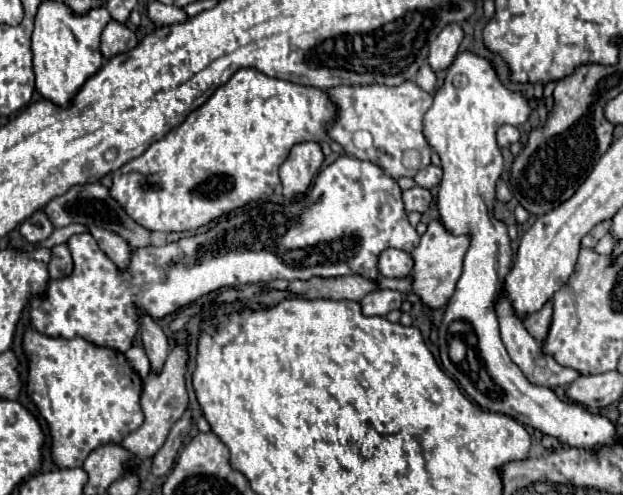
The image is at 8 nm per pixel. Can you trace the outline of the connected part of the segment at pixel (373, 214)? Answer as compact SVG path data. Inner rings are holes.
M344 155L318 173L314 187L300 201L284 201L282 205L258 203L242 215L226 217L206 233L186 237L164 247L138 249L132 253L130 267L124 273L116 269L116 265L106 257L90 233L70 237L68 247L74 257L74 273L64 279L50 281L44 297L30 301L30 321L38 333L48 337L72 339L78 335L94 345L126 351L132 347L138 333L136 307L142 307L154 319L160 319L168 313L174 313L178 307L190 305L196 299L222 287L250 285L272 279L310 279L314 275L364 275L366 279L376 279L378 257L384 249L394 247L410 253L418 243L420 235L408 221L402 203L402 189L398 183L388 173L384 173L380 165Z

